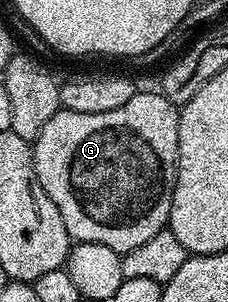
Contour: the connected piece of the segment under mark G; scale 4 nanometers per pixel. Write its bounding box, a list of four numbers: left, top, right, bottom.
[32,91,180,254]

